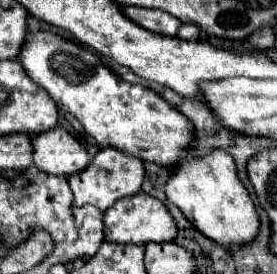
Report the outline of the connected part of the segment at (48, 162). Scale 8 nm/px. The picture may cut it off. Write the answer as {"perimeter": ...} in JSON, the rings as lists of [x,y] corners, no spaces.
{"perimeter":[[[62,127],[48,129],[34,137],[34,163],[50,175],[72,175],[90,163],[86,147]]]}

